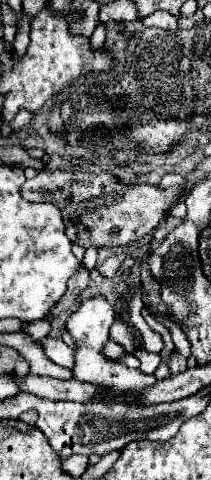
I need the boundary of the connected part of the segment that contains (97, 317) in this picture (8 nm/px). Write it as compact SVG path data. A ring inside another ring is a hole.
M93 297L93 299L83 301L81 307L67 319L67 331L71 333L71 337L75 339L75 345L77 345L75 365L73 365L71 373L77 381L85 381L85 383L103 387L103 393L97 399L99 403L125 403L125 405L143 407L141 401L129 401L129 395L133 397L133 393L141 393L141 389L155 385L157 379L153 375L145 375L139 369L129 369L123 363L115 363L103 355L103 347L107 343L113 321L115 321L113 305L103 297Z

